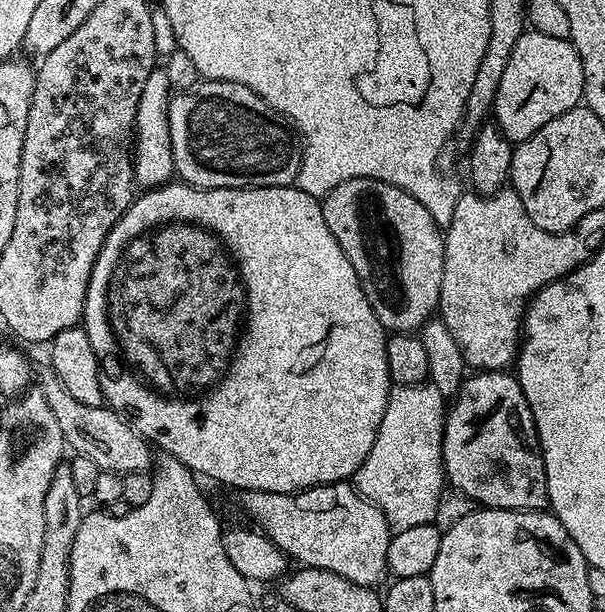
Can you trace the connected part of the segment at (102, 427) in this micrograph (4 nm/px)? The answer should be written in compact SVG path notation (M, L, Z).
M47 374L40 381L40 387L44 398L48 398L48 407L52 409L52 415L56 417L56 422L64 434L67 445L71 449L75 448L73 451L77 455L92 458L92 462L96 462L98 469L103 472L119 474L145 472L151 467L151 445L139 432L134 431L123 416L113 412L109 406L93 408L84 406L84 402L76 402L76 398L72 398L72 394L68 394L68 390L64 390L62 383L53 374Z

